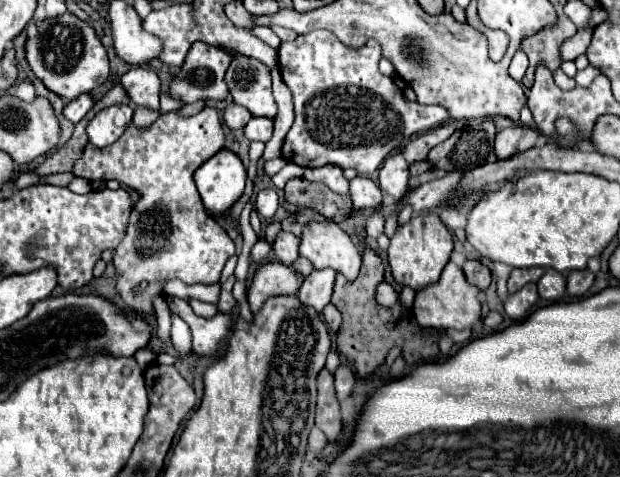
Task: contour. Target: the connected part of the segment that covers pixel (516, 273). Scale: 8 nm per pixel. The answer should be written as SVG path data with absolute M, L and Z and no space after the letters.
M534 267L534 269L512 269L512 273L508 277L508 291L514 293L526 283L536 283L538 277L542 277L542 273L544 273L544 269L538 269L538 267Z

